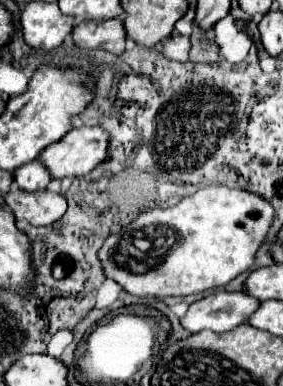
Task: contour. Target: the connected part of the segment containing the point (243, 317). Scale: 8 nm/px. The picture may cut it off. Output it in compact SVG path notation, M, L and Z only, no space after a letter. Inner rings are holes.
M245 290L239 292L213 292L191 304L181 324L189 332L227 332L243 322L249 322L251 314L259 308L259 300Z

